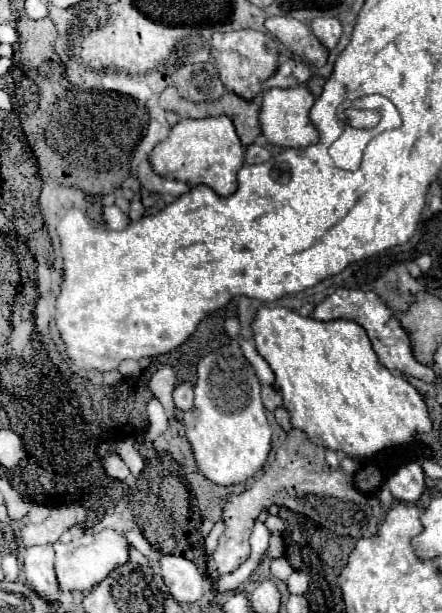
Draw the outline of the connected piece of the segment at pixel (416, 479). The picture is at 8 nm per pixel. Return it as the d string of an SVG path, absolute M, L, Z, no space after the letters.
M407 462L403 466L399 466L389 478L387 478L387 486L393 494L395 500L399 502L417 502L425 490L425 482L423 482L425 474L419 466L419 462Z

